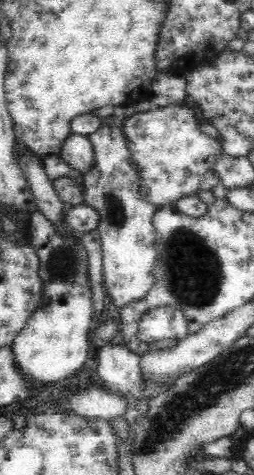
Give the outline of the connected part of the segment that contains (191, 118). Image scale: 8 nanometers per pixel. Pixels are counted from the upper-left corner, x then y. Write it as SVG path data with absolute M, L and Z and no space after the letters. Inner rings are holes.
M189 104L167 105L162 108L152 108L147 112L136 112L124 118L121 123L121 132L132 169L135 171L138 183L138 197L154 208L173 206L186 197L198 198L204 191L213 191L219 185L219 177L214 173L213 163L218 154L222 154L219 141L211 138L200 130L199 115Z

